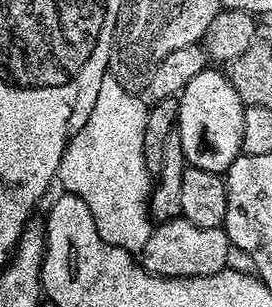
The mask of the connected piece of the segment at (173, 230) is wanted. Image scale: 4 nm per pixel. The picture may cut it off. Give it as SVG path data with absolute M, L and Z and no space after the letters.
M180 217L171 222L159 222L151 229L148 244L144 244L140 252L140 261L149 274L161 278L191 278L212 276L227 269L230 254L232 247L222 226L200 228Z

